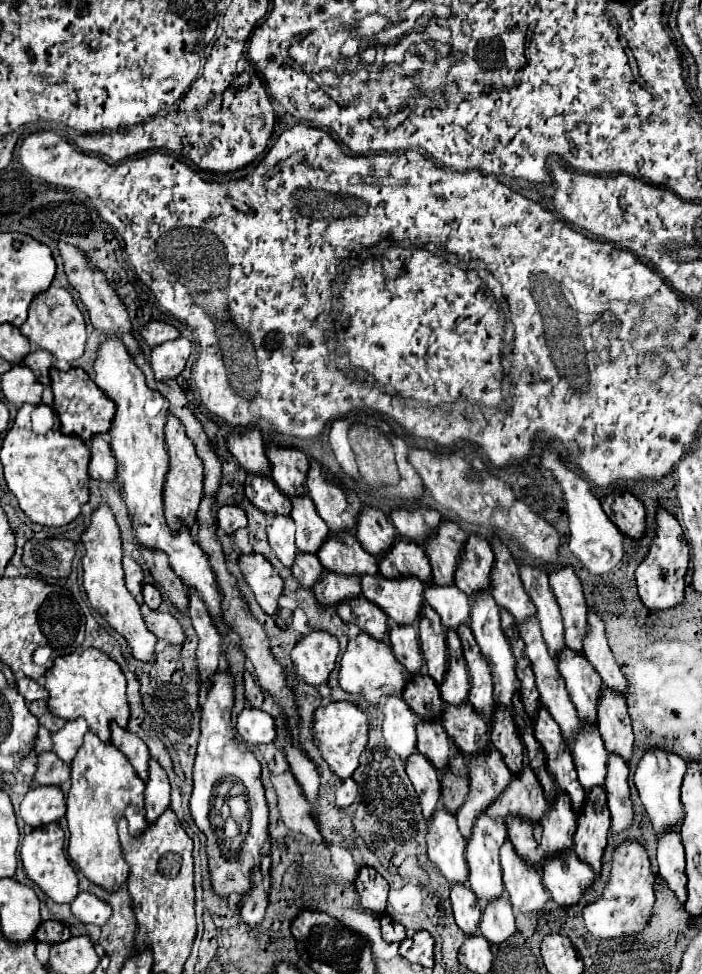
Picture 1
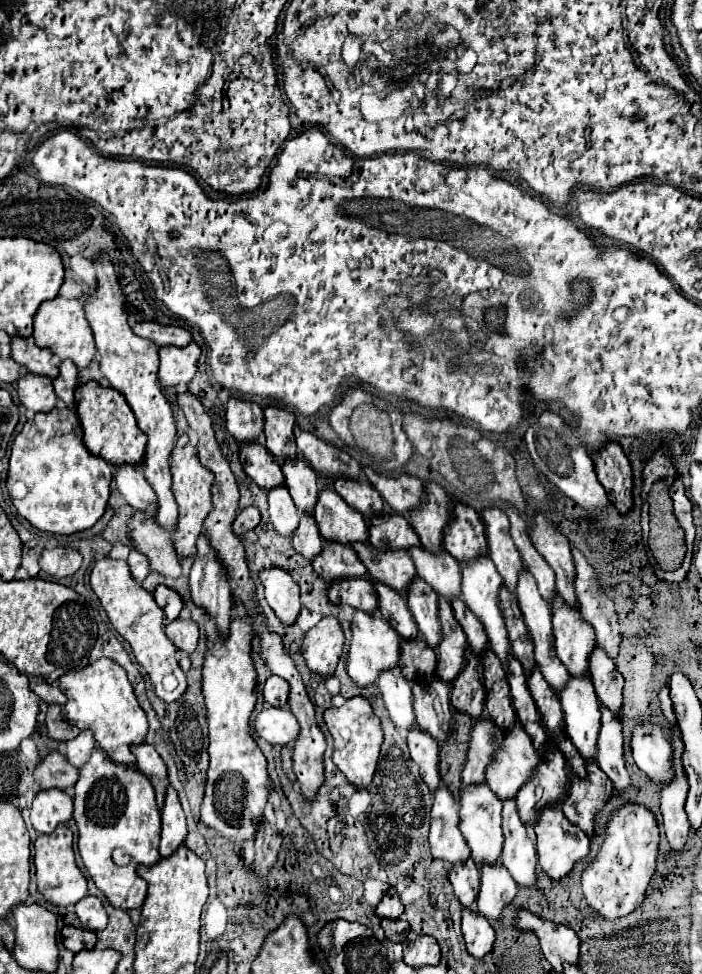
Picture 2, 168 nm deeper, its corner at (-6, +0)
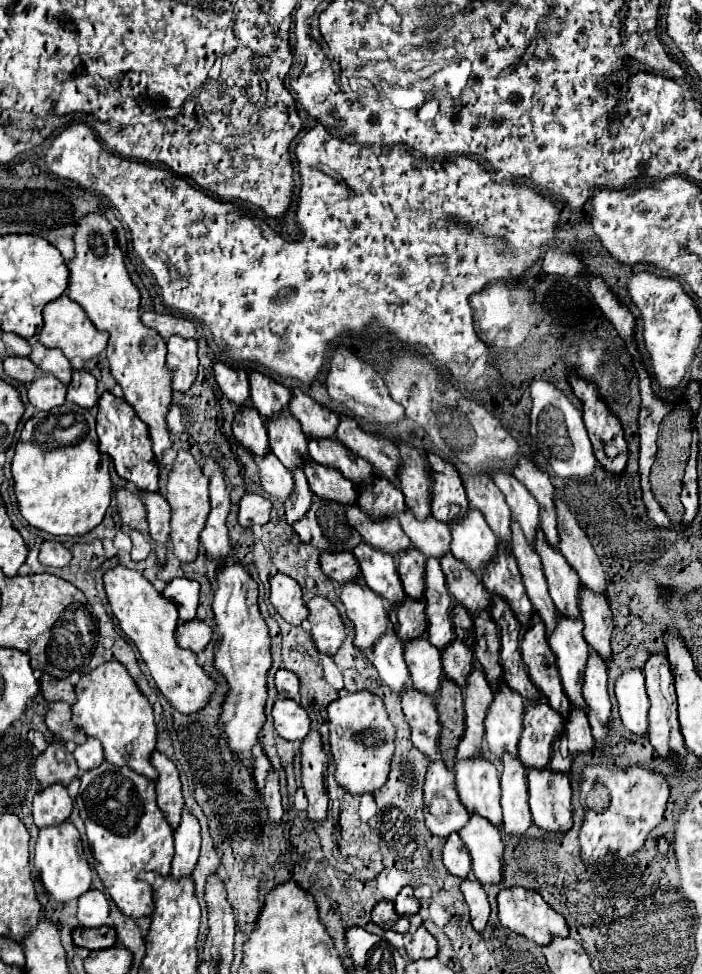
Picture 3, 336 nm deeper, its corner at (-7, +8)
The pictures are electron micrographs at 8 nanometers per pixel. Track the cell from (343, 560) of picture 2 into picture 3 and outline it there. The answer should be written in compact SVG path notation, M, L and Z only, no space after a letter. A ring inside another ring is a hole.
M318 495L312 497L308 513L294 523L294 531L304 543L312 543L320 551L352 551L362 543L360 533L346 519L344 507Z

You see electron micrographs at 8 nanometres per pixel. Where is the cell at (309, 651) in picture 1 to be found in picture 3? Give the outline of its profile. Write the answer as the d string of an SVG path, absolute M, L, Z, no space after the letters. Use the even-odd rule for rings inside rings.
M312 597L306 607L310 609L310 625L312 625L312 639L318 651L326 655L334 655L342 641L346 639L344 621L338 609L324 597Z

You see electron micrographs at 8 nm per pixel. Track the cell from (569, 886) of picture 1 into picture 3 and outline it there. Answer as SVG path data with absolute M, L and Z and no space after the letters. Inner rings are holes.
M550 765L544 769L532 767L528 771L528 793L530 793L530 811L534 823L550 833L566 833L572 827L572 789L564 773L552 771Z

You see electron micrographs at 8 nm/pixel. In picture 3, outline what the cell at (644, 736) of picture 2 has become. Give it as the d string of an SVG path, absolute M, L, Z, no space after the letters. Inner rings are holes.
M640 669L624 671L614 685L618 699L620 719L632 733L644 733L648 729L648 695L644 687L644 673Z

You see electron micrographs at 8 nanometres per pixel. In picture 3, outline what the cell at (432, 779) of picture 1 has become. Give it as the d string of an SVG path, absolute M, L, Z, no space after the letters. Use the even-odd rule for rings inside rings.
M406 687L402 693L402 709L412 727L412 743L430 759L438 753L440 723L436 715L434 699L426 693Z

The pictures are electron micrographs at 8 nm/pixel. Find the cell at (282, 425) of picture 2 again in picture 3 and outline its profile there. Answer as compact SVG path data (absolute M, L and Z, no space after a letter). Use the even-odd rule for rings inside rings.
M252 369L248 373L250 379L250 399L254 401L254 407L260 411L262 417L272 417L284 411L284 407L290 401L290 389L276 383L272 377Z

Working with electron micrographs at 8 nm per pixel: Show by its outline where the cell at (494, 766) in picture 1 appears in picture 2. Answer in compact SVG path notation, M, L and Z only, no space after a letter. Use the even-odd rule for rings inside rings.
M483 715L483 719L475 721L471 739L469 739L469 753L467 763L463 767L463 783L467 785L481 785L485 783L485 769L493 761L495 751L501 747L501 731Z

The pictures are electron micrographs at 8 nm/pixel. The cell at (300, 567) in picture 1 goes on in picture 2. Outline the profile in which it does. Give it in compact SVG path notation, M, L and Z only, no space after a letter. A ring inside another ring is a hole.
M301 519L299 529L293 535L293 547L299 555L303 555L309 561L323 551L323 543L315 519Z

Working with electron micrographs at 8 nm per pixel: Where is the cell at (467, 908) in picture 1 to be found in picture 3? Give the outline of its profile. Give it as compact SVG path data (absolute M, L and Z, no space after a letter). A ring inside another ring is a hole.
M452 833L448 839L446 839L446 845L444 845L444 867L460 877L460 879L466 879L470 869L472 869L472 863L470 863L470 855L468 855L468 849L464 847L462 839L458 833Z

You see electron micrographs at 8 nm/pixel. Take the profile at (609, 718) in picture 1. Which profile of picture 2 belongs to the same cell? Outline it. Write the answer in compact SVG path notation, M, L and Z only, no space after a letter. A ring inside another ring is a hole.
M599 647L595 655L591 655L591 683L595 685L601 705L619 717L623 707L623 677Z

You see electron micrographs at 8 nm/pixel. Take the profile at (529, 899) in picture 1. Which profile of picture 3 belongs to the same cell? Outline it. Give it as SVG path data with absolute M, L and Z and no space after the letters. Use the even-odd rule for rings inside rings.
M504 751L502 755L502 813L504 813L504 831L508 835L524 833L530 823L530 807L528 807L528 783L526 783L526 767L518 759L518 755L510 755Z

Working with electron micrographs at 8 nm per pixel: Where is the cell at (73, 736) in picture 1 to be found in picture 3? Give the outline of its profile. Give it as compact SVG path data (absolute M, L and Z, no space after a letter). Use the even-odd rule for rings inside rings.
M88 737L88 741L84 745L78 745L74 751L76 763L80 767L80 771L90 771L96 769L102 761L104 761L104 753L102 753L102 745L100 741Z

